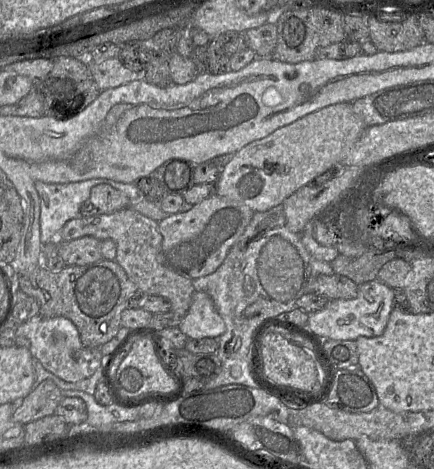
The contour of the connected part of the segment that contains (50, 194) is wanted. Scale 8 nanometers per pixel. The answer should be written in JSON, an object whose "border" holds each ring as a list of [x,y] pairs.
{"border":[[[93,178],[71,183],[46,183],[42,181],[35,182],[35,188],[40,200],[40,241],[42,244],[57,239],[57,235],[65,223],[72,218],[79,217],[80,207],[89,196],[91,188],[98,184],[109,184],[115,189],[124,193],[132,202],[145,198],[137,187],[136,183],[122,183],[108,178]]]}

